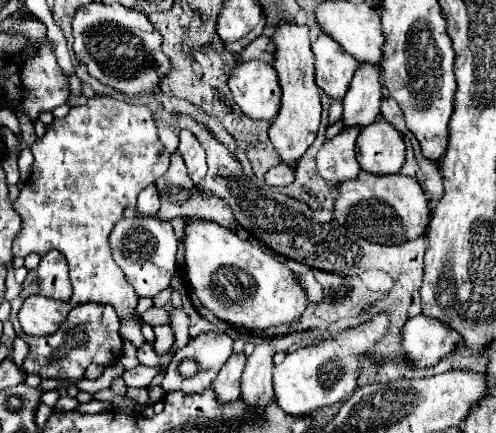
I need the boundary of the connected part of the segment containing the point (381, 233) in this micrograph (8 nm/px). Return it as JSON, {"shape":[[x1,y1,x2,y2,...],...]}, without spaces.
{"shape":[[359,172,355,180,339,184,339,198,335,200,335,220,351,230,357,230,357,236,361,236,367,242,399,246,427,232,431,212,429,200,417,178,403,174,375,176]]}

